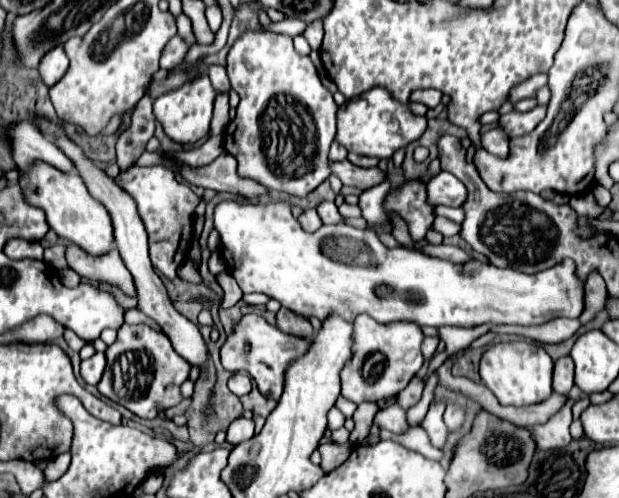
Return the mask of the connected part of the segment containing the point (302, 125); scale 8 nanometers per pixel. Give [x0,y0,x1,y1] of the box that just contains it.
[223,31,339,197]

